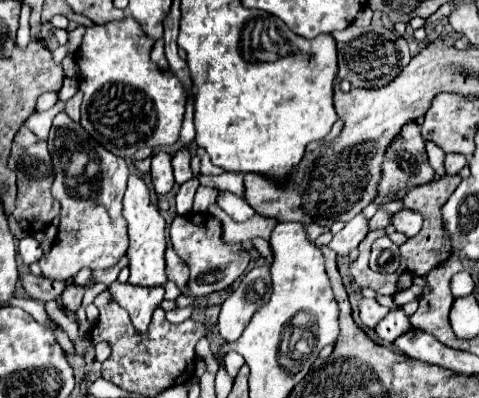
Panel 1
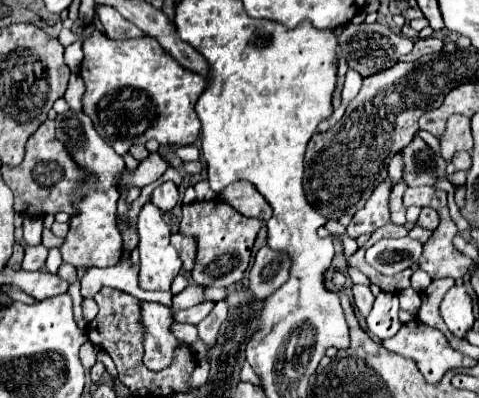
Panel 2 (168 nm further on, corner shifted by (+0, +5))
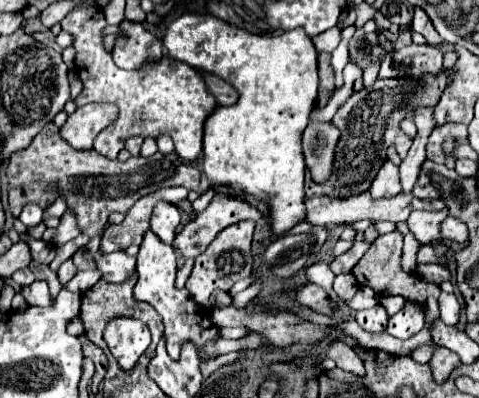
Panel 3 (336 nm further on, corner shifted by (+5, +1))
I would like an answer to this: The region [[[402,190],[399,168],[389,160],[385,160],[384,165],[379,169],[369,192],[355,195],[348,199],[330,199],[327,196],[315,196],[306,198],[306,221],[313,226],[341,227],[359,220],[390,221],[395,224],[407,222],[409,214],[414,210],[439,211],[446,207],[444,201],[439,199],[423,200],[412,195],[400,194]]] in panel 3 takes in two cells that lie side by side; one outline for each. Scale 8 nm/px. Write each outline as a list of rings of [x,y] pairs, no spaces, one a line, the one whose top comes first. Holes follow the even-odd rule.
[[[385,160],[369,189],[370,196],[373,200],[386,199],[400,194],[401,190],[398,166]]]
[[[364,192],[361,195],[355,195],[348,199],[330,199],[327,196],[310,197],[306,198],[305,206],[306,221],[313,226],[341,227],[343,224],[349,224],[362,219],[384,222],[390,221],[398,224],[399,222],[407,222],[409,214],[414,210],[439,211],[444,209],[446,204],[439,199],[419,199],[413,196],[411,192],[377,200],[373,200],[369,192]]]

